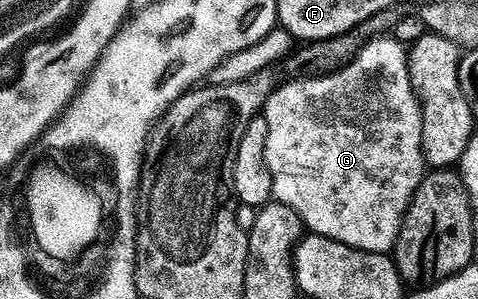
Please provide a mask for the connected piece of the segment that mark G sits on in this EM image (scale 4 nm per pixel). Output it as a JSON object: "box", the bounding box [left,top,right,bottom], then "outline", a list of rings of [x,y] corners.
{"box":[261,35,425,254],"outline":[[[390,35],[376,37],[375,40],[368,41],[365,47],[361,47],[359,54],[345,67],[338,69],[337,72],[324,77],[306,76],[301,78],[300,81],[284,80],[267,97],[267,101],[263,104],[261,110],[261,116],[267,124],[267,130],[265,131],[265,163],[269,167],[269,175],[273,179],[271,196],[274,200],[285,203],[285,207],[293,210],[304,226],[312,233],[328,237],[334,241],[340,241],[361,251],[390,254],[395,248],[399,227],[403,222],[403,216],[409,207],[411,197],[417,191],[417,187],[425,176],[425,162],[423,148],[421,147],[421,113],[419,111],[419,101],[415,98],[415,92],[409,79],[407,49]]]}

